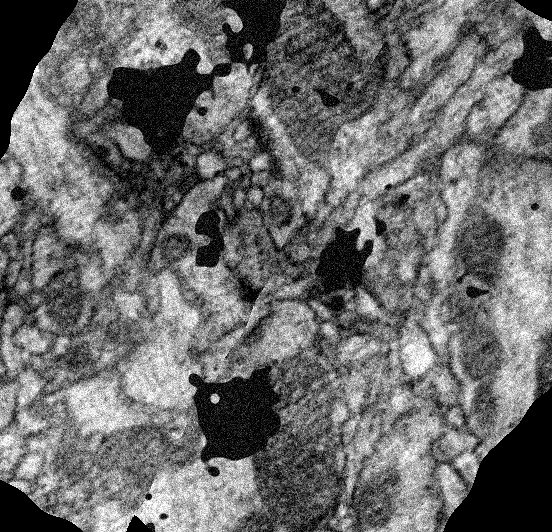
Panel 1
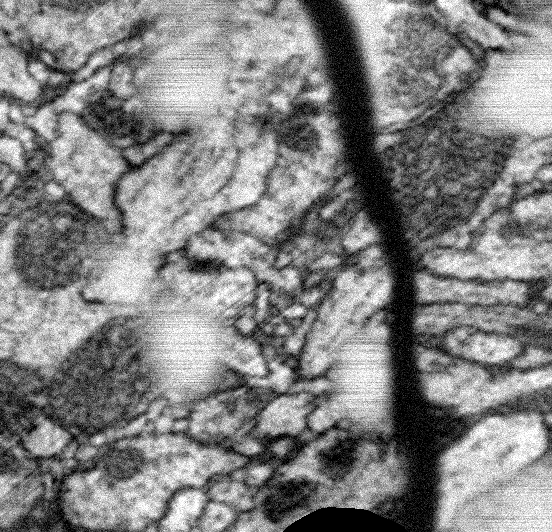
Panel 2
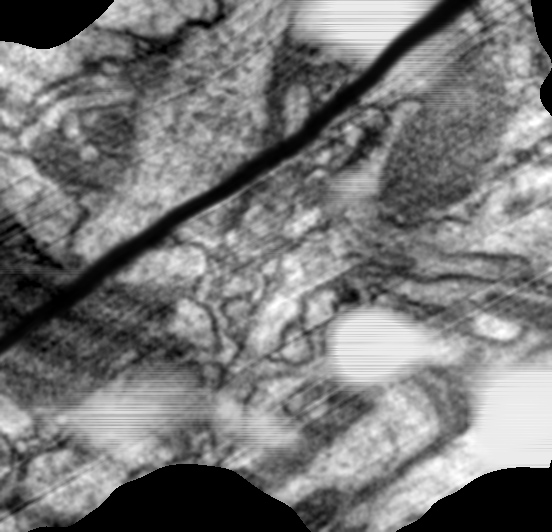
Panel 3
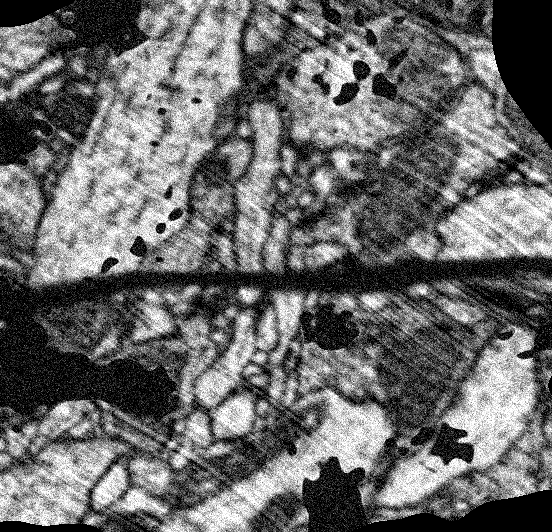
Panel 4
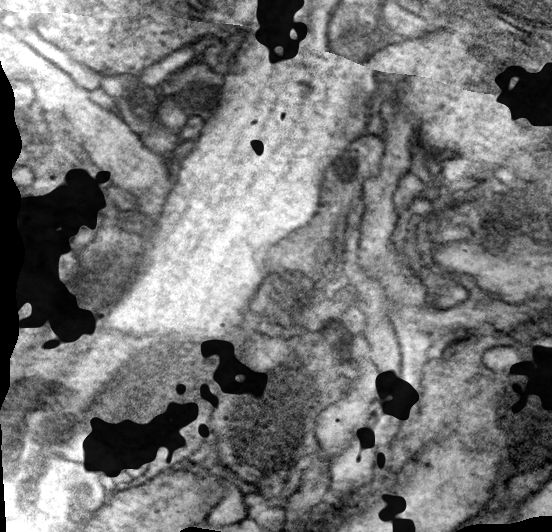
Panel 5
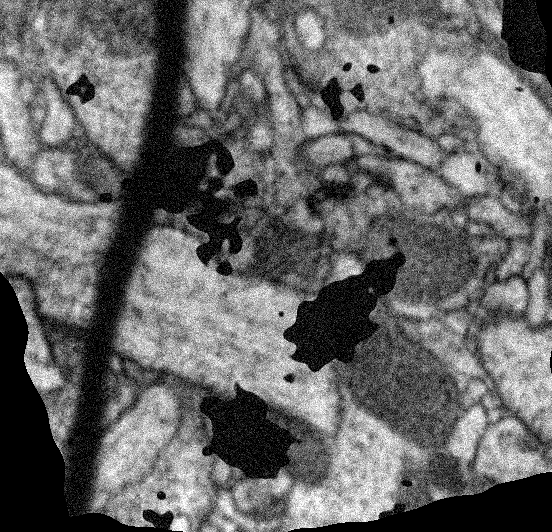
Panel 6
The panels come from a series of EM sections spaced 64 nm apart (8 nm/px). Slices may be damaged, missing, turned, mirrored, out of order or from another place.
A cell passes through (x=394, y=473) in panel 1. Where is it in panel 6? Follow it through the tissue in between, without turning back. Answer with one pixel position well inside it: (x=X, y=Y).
(x=532, y=366)

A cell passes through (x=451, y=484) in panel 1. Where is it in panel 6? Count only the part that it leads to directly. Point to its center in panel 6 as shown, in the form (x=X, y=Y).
(x=510, y=295)

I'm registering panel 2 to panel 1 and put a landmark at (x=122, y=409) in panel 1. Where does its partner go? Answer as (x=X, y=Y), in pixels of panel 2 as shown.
(x=107, y=191)

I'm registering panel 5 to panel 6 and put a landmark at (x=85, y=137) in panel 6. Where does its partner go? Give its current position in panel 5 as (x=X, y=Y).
(x=389, y=41)

